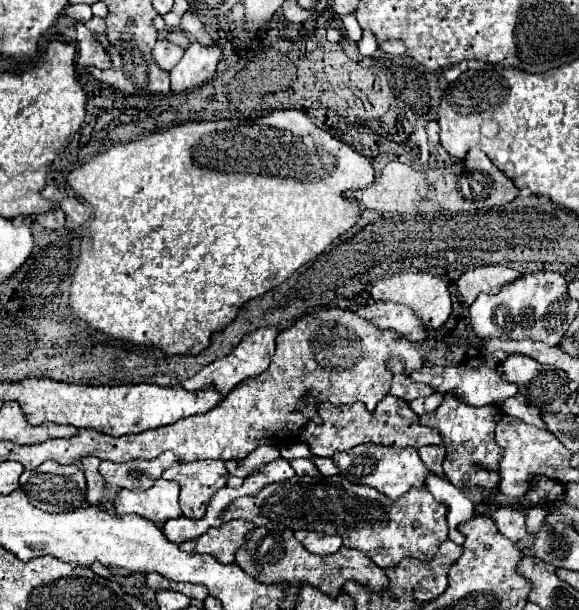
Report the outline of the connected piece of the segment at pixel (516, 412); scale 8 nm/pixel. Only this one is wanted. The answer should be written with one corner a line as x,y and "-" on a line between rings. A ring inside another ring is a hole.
517,397
505,399
505,401
501,403
501,409
503,409
507,415
511,415
511,417
521,419
523,423
533,423
533,425
537,425
537,427
545,427
545,423
543,423
541,417
535,413
535,409
531,409
529,405
525,405
525,403
523,403
521,399
517,399

